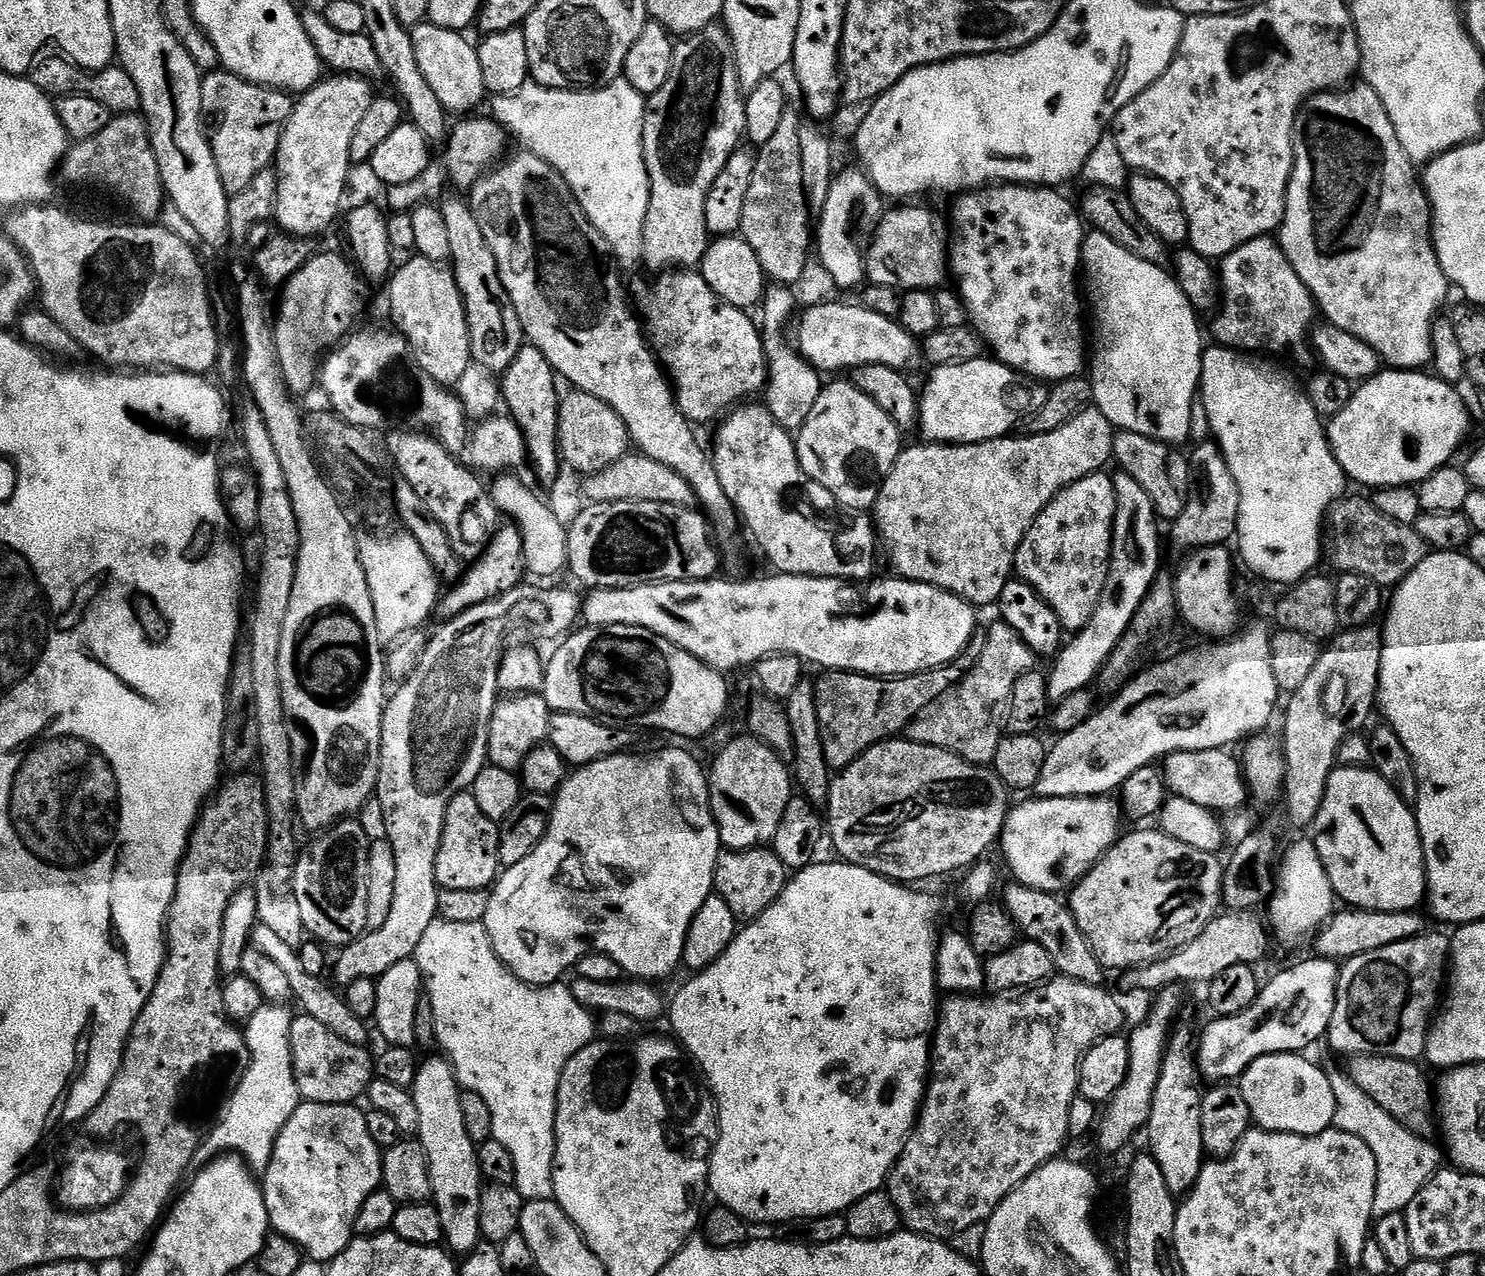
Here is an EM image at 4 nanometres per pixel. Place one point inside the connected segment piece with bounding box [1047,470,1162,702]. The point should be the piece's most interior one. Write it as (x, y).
(1135, 563)

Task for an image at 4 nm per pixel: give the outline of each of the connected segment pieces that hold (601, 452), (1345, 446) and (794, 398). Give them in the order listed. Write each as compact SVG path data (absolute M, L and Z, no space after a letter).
M579 390L565 391L560 397L560 413L558 414L558 442L560 443L560 459L565 465L568 464L576 472L581 472L581 477L587 478L598 474L598 470L606 470L606 466L614 466L618 458L629 455L630 441L628 427L622 422L619 414L602 398L594 398L594 394L586 394Z
M1381 370L1370 379L1363 381L1353 391L1349 404L1346 410L1342 410L1342 414L1338 414L1332 420L1327 421L1326 431L1328 433L1328 444L1332 447L1334 458L1338 458L1338 462L1342 466L1345 477L1349 481L1352 480L1356 484L1365 484L1368 490L1378 488L1393 488L1394 486L1418 486L1430 474L1434 474L1434 470L1445 467L1449 463L1448 460L1460 448L1460 443L1468 436L1468 408L1464 405L1464 400L1459 396L1457 385L1448 384L1445 380L1440 380L1434 374L1429 374L1424 370Z
M769 283L764 289L764 298L762 301L762 309L764 308L764 324L762 320L762 335L764 337L764 357L768 359L768 382L766 385L766 407L768 413L772 415L779 424L789 430L798 430L806 422L806 418L810 418L810 410L814 410L814 402L818 402L818 394L822 387L821 373L817 372L809 360L804 359L799 351L794 347L793 341L784 333L784 327L788 324L788 319L797 311L796 296L791 287Z

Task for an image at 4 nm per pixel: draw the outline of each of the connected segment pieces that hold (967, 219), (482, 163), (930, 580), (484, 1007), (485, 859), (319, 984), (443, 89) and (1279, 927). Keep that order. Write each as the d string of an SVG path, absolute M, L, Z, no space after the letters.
M1002 184L999 186L985 186L979 190L973 190L971 192L965 192L963 194L957 195L955 197L954 203L956 205L952 208L952 228L956 231L956 237L950 240L950 276L956 279L956 284L954 283L955 291L958 293L960 301L964 303L964 309L968 312L968 319L970 321L971 327L976 329L976 333L982 337L985 345L990 349L991 355L995 359L999 360L1000 363L1010 366L1016 372L1021 372L1024 376L1030 376L1034 380L1039 380L1041 382L1055 382L1058 380L1069 380L1075 376L1081 375L1086 368L1086 356L1084 360L1084 320L1080 317L1080 300L1082 304L1082 296L1076 293L1076 284L1078 288L1078 277L1082 272L1082 249L1084 246L1084 237L1086 235L1086 224L1082 219L1081 213L1063 196L1063 191L1057 190L1052 186L1033 186L1031 184Z
M472 118L461 119L459 121L461 124L457 128L455 125L446 137L446 143L443 145L445 146L444 168L439 168L436 162L429 163L425 172L418 178L414 178L414 182L394 184L387 189L389 209L392 212L411 213L412 209L420 204L439 201L445 195L444 183L447 182L448 176L452 179L454 187L471 190L483 179L485 173L505 155L504 147L510 144L510 137L499 122L491 118L468 119Z
M1089 406L1078 414L1078 418L1070 418L1066 426L1058 426L1058 430L1050 430L1050 434L1038 434L1037 436L1017 435L1015 438L1001 438L998 440L987 440L981 444L933 444L931 442L919 442L913 448L905 447L900 453L898 462L890 470L890 474L882 482L880 493L876 499L874 509L874 523L879 543L888 551L888 560L897 577L905 580L917 580L919 584L929 584L940 588L944 592L954 594L962 598L968 604L981 606L980 604L995 605L1002 594L1002 586L1006 586L1008 580L1013 579L1016 566L1016 551L1022 542L1022 538L1032 528L1032 521L1038 518L1041 510L1048 505L1054 497L1064 488L1069 488L1074 482L1078 482L1087 476L1107 469L1113 459L1112 446L1116 432L1112 423L1102 414L1100 409Z
M437 918L434 922L430 922L430 927L426 929L426 934L422 938L422 942L418 942L418 950L416 951L414 959L420 971L423 991L430 998L430 1003L434 1008L436 1044L438 1048L444 1051L441 1052L443 1059L452 1065L452 1069L456 1075L456 1081L460 1083L461 1089L466 1092L478 1094L478 1098L482 1098L482 1102L486 1102L486 1106L490 1106L492 1139L502 1142L502 1146L506 1146L506 1150L510 1150L510 1158L514 1158L514 1174L516 1175L514 1187L519 1190L525 1201L553 1199L552 1167L554 1166L554 1158L556 1157L556 1099L558 1098L560 1076L564 1072L566 1062L570 1062L570 1058L574 1058L574 1054L578 1054L578 1050L582 1050L588 1044L592 1043L593 1040L597 1039L598 1024L594 1019L593 1013L580 1005L578 998L574 998L571 987L567 983L557 982L537 986L519 980L497 958L496 952L492 949L488 931L485 930L481 922L446 922L445 920Z
M471 791L460 792L449 800L444 829L442 830L442 842L438 846L438 858L436 859L436 882L446 890L488 890L495 885L501 871L500 855L500 826L497 821L486 818L478 802L472 797Z
M257 923L255 930L252 932L250 944L251 947L257 948L262 954L266 954L266 958L270 958L270 962L274 962L282 970L282 974L286 974L286 979L290 981L292 987L295 1003L298 1002L304 1007L301 1008L303 1015L322 1022L322 1026L326 1026L326 1030L330 1030L330 1034L338 1034L338 1038L342 1038L342 1042L350 1042L359 1048L363 1048L369 1043L367 1041L369 1025L366 1021L358 1018L358 1014L354 1014L348 1009L343 995L331 983L328 985L327 979L314 974L306 974L306 969L302 967L297 949L286 945L274 931L260 923Z
M427 22L411 29L411 34L418 66L421 67L423 76L445 111L454 116L471 113L468 111L474 109L487 95L485 83L482 81L482 66L478 61L477 47L471 45L465 35Z
M1311 839L1300 840L1290 845L1285 852L1283 849L1278 875L1274 880L1274 891L1266 904L1266 920L1271 935L1286 944L1304 940L1308 935L1309 939L1328 923L1337 907L1335 904L1338 904L1338 897L1332 891L1332 883L1322 866L1322 858L1318 858L1315 843Z

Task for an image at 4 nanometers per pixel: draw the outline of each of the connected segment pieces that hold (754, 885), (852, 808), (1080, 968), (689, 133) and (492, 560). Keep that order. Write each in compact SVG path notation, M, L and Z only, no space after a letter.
M771 847L747 848L741 852L724 850L716 863L714 892L726 902L726 906L730 906L730 914L734 914L737 921L751 922L779 898L789 879L790 869Z
M893 738L883 740L881 744L876 744L870 750L866 750L850 766L839 769L833 775L830 794L828 795L828 807L826 809L826 836L836 847L836 852L841 861L857 864L871 872L877 872L879 876L885 876L887 880L897 881L905 886L915 885L915 880L932 880L935 876L948 876L951 872L963 873L973 867L977 862L983 861L991 844L995 845L1000 839L1000 834L1004 830L1004 823L1010 811L1008 804L1010 790L1002 782L1002 778L991 767L971 764L962 757L955 756L952 752L947 752L934 746L916 744L907 738Z
M1015 882L1009 884L1002 897L1002 903L1012 921L1016 923L1019 935L1038 942L1038 946L1046 946L1059 975L1068 976L1078 982L1103 985L1106 970L1093 954L1082 930L1078 930L1078 922L1074 922L1074 914L1069 910L1067 903L1059 895L1050 892L1034 890Z
M723 23L706 26L676 44L670 78L666 78L662 90L647 97L644 110L644 161L650 178L650 206L644 227L642 264L652 274L692 270L704 259L710 243L706 226L706 194L710 194L710 186L714 186L714 178L722 174L722 166L726 166L730 154L734 154L745 139L745 99L736 69L734 46Z
M508 522L503 526L496 529L496 537L488 541L488 549L485 550L481 555L479 560L475 561L471 565L472 568L463 573L460 579L455 581L451 585L452 588L443 593L439 597L435 615L440 618L451 618L462 614L466 610L470 610L474 606L478 606L482 602L490 602L495 598L495 596L501 596L510 591L511 588L521 587L522 580L520 580L520 575L523 577L525 575L526 569L524 566L524 551L522 550L522 534L516 529L515 524Z

